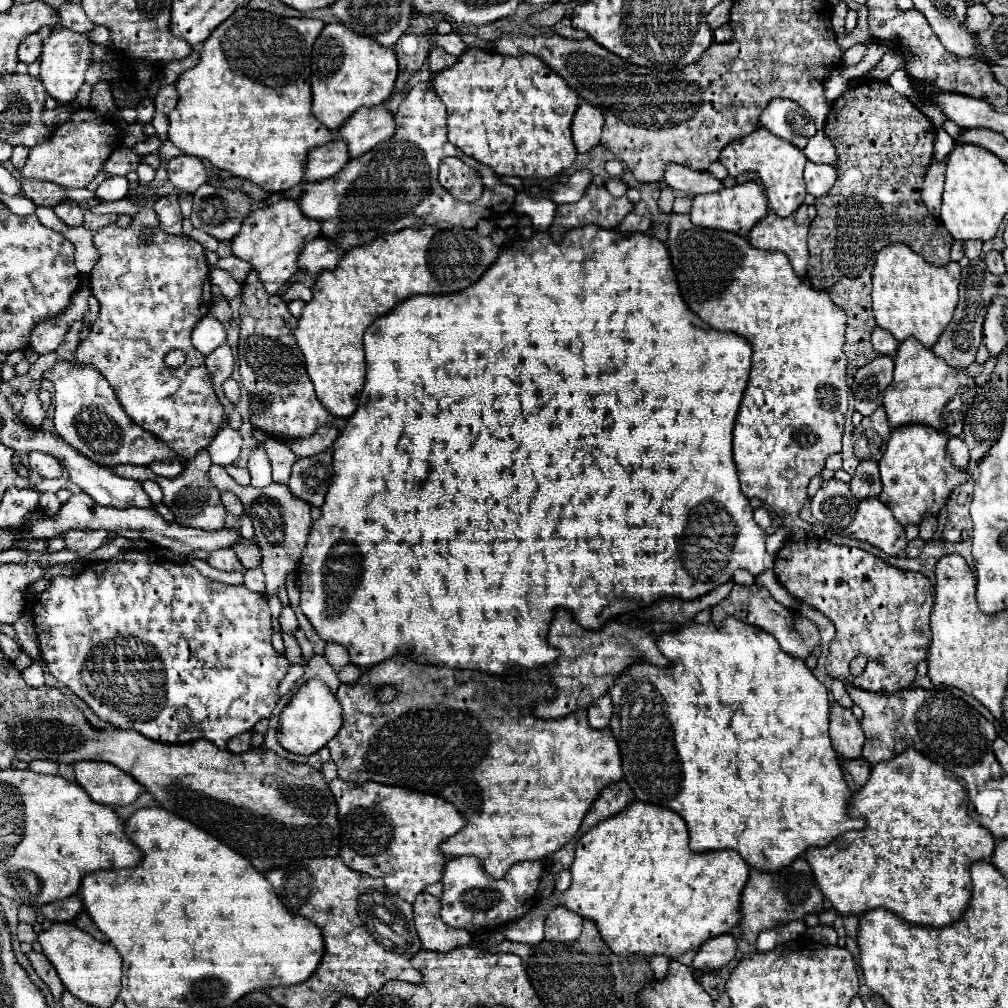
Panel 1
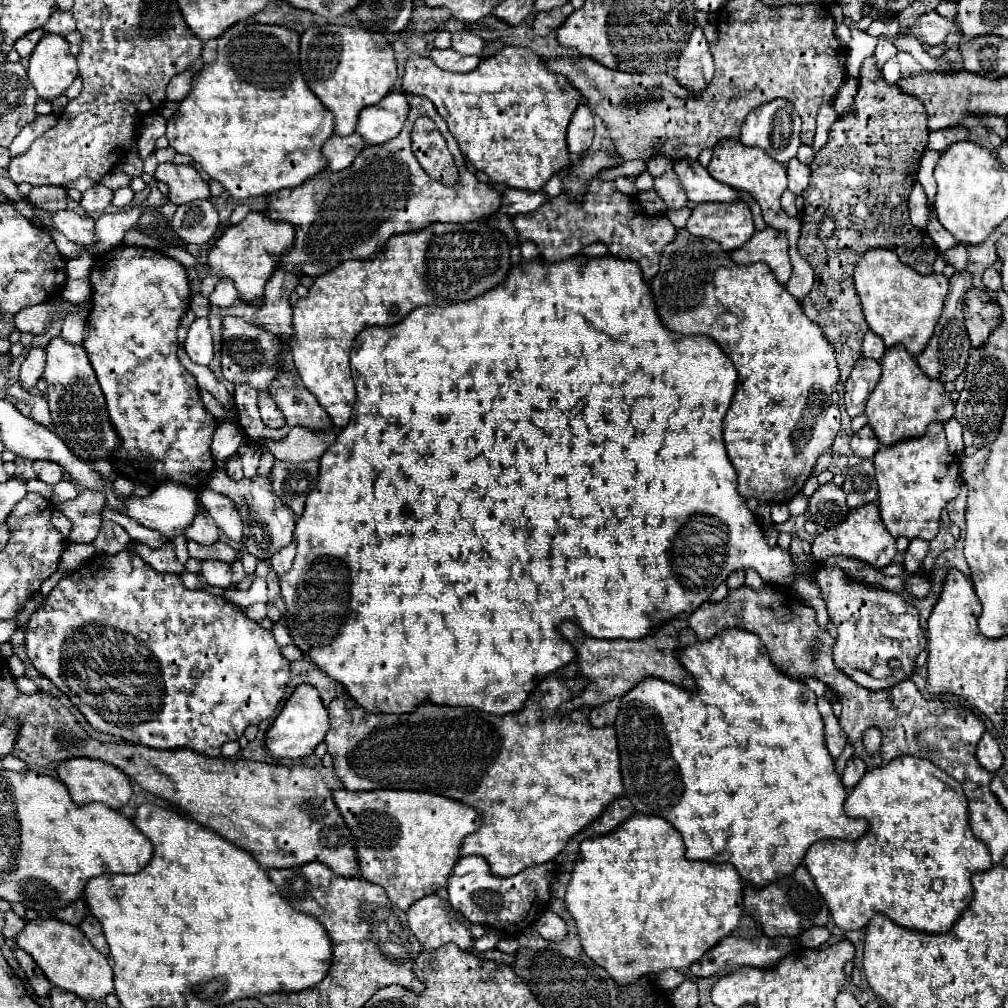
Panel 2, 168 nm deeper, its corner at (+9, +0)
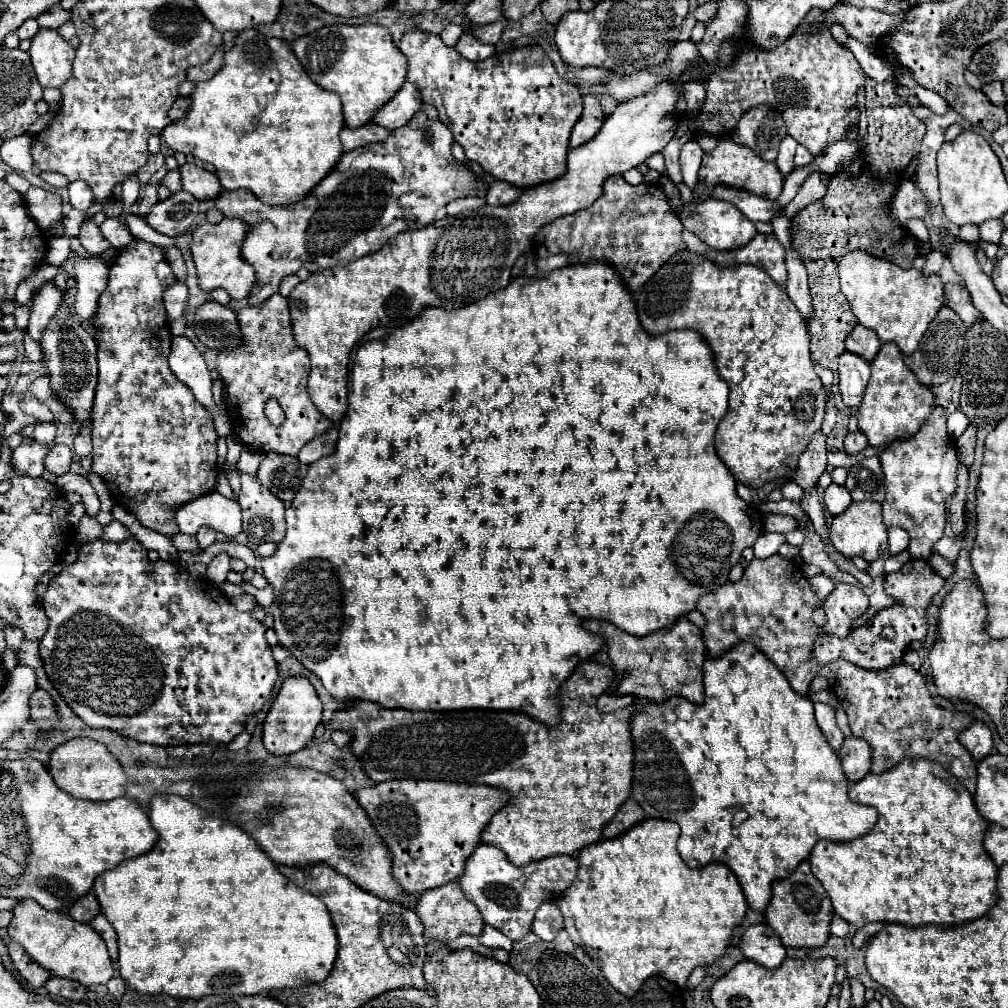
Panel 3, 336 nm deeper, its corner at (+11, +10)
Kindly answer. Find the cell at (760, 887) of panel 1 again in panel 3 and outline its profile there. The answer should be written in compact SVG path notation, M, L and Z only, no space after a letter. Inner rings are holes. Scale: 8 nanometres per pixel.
M803 860L791 876L773 882L773 898L765 910L767 924L779 934L785 946L817 948L823 946L829 936L829 922L833 918L831 900L823 884L809 870L809 862Z

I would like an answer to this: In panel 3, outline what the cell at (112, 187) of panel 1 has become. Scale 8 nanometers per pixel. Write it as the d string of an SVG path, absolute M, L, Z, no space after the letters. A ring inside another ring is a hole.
M79 180L79 182L71 182L67 186L67 196L69 196L69 202L73 204L73 208L79 208L79 210L87 210L91 208L91 188L87 188L87 182Z

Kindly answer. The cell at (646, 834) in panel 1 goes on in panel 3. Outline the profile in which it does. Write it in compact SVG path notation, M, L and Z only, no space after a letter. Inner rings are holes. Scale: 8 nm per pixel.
M645 818L611 840L581 848L577 878L557 900L571 940L593 958L611 986L625 996L633 996L643 980L655 974L685 986L695 966L707 966L723 956L731 944L733 928L741 924L747 910L737 876L719 862L695 870L687 868L677 852L677 838L679 824Z

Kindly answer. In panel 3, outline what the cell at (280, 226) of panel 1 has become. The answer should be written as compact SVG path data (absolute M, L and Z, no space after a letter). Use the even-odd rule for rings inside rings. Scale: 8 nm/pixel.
M223 218L219 224L201 222L193 230L191 252L197 266L199 286L203 290L211 292L213 288L225 288L233 300L249 298L257 276L255 270L247 264L247 260L239 256L239 248L243 248L243 236L247 236L247 224L243 224L243 220L227 220L227 218Z

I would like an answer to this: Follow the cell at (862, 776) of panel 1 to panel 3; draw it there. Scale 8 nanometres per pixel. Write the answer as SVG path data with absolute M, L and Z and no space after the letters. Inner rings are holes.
M855 736L845 738L837 756L841 760L841 766L843 766L843 772L845 772L847 780L857 782L869 772L871 748L863 738L855 738Z

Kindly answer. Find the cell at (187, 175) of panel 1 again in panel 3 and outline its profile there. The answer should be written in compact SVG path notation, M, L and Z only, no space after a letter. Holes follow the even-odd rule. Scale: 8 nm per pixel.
M187 162L179 168L179 172L181 172L183 190L191 192L197 200L211 200L211 198L217 198L217 194L221 192L219 178L207 172L205 168L199 168Z

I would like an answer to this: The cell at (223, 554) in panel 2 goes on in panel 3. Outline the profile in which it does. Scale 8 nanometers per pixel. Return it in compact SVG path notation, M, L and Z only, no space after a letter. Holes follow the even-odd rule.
M181 532L173 536L173 544L175 544L177 550L185 550L185 552L193 552L193 554L203 552L203 550L199 548L195 536L187 536L187 534L181 534Z

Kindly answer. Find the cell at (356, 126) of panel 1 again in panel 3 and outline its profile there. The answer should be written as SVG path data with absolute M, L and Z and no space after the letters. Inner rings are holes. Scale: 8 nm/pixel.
M405 82L403 88L399 88L399 92L391 100L387 100L383 108L377 110L373 122L387 130L395 130L403 126L407 120L411 120L413 114L419 110L419 106L421 106L419 90L413 84Z

